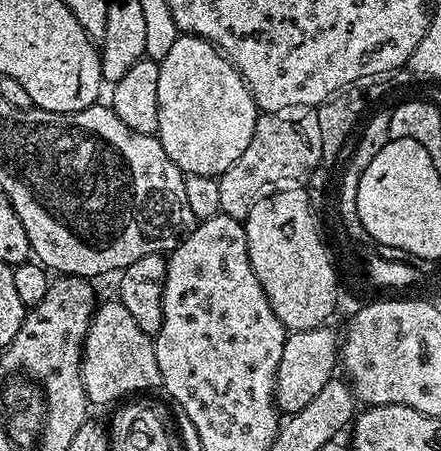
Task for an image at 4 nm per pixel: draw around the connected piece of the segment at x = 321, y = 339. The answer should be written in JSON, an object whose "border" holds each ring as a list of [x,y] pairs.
{"border":[[[330,325],[289,332],[274,386],[274,397],[279,412],[292,416],[304,409],[304,405],[308,405],[308,401],[312,401],[312,397],[316,397],[316,393],[320,393],[320,389],[324,389],[324,385],[328,385],[328,381],[335,378],[339,363],[340,335],[339,332],[334,332]]]}

